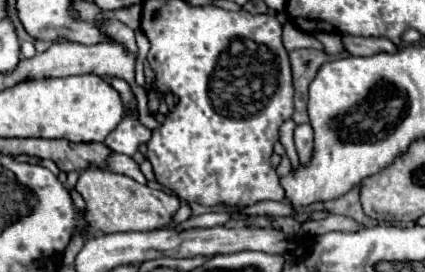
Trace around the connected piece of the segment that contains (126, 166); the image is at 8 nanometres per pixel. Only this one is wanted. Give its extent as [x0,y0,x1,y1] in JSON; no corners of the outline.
[106,152,146,184]

